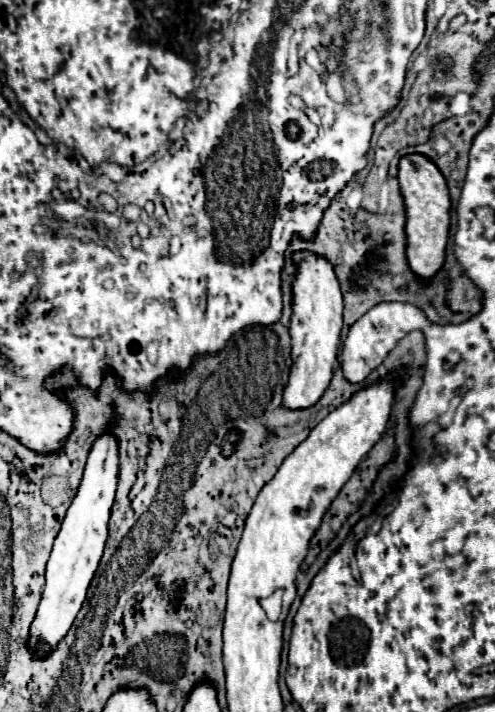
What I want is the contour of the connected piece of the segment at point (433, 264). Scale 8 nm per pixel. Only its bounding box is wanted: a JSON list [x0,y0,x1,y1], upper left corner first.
[399,154,449,284]

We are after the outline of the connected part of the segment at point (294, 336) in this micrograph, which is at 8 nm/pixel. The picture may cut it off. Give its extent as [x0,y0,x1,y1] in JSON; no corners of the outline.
[283,254,343,410]

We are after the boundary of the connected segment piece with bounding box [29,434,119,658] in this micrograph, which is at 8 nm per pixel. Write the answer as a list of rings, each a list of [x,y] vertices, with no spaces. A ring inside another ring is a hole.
[[[105,434],[95,440],[89,452],[79,492],[73,504],[69,506],[61,522],[61,530],[53,542],[53,550],[47,562],[47,582],[29,638],[29,646],[35,650],[37,658],[45,656],[49,650],[53,650],[59,644],[59,640],[69,632],[77,612],[85,602],[87,588],[95,576],[95,570],[99,566],[105,548],[107,522],[109,522],[109,512],[113,506],[113,496],[117,486],[117,470],[119,470],[117,442],[111,434]],[[39,642],[43,642],[43,646],[35,648]]]

